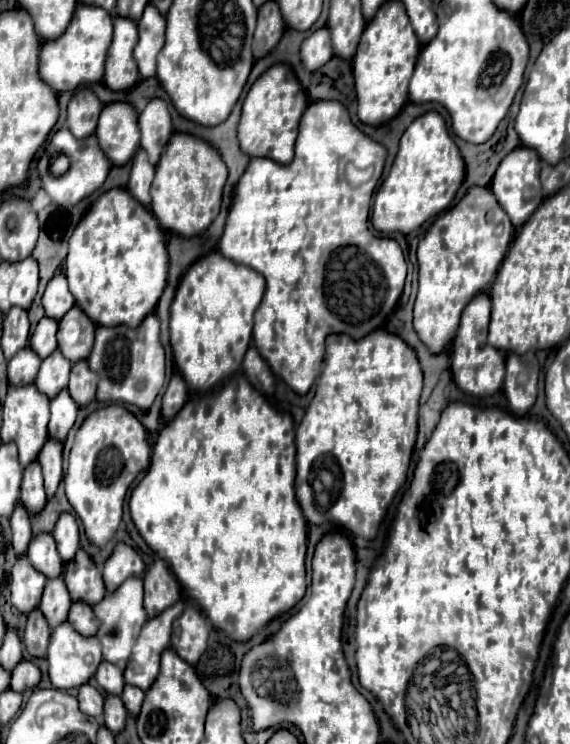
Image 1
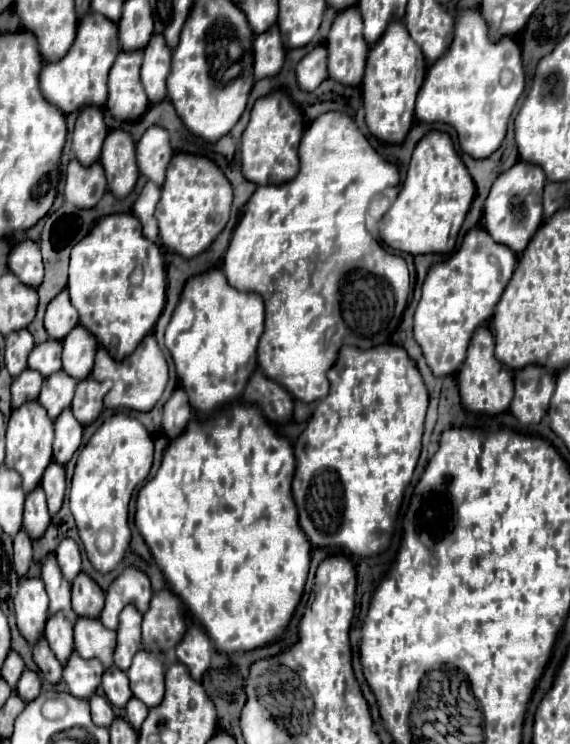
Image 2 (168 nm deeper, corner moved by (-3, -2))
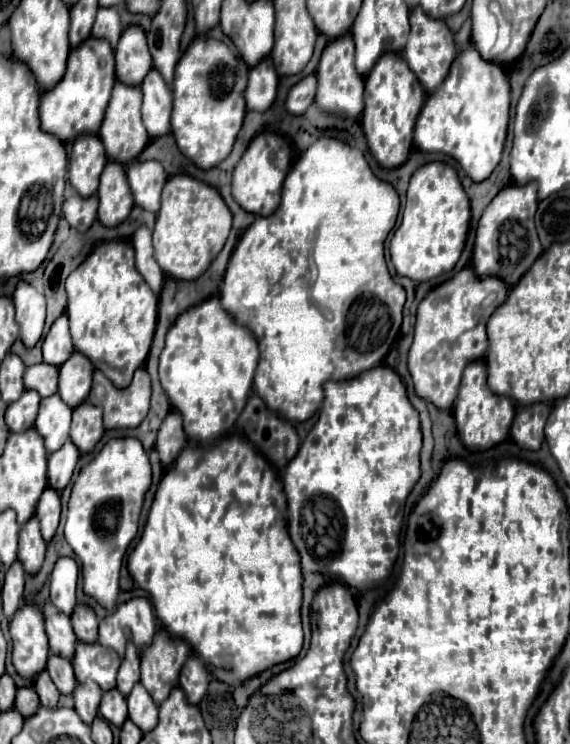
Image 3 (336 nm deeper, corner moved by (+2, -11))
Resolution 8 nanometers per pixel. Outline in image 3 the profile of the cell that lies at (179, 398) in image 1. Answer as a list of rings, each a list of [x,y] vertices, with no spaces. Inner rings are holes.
[[[171,411],[163,419],[163,423],[159,427],[159,433],[157,433],[155,449],[159,451],[161,463],[169,467],[177,459],[177,455],[185,447],[185,443],[187,443],[187,435],[183,431],[183,419],[177,411]]]

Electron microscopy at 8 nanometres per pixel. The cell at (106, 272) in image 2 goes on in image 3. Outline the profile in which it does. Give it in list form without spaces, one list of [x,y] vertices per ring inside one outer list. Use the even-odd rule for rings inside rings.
[[[113,239],[97,243],[87,259],[67,275],[65,289],[75,349],[117,387],[127,387],[135,369],[147,359],[159,305],[157,295],[135,267],[135,249],[131,241]]]

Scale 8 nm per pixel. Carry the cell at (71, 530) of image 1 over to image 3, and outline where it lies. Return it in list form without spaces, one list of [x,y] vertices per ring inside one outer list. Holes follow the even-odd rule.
[[[59,557],[51,573],[51,603],[67,615],[71,615],[77,603],[75,599],[77,577],[79,577],[77,563],[71,557]]]

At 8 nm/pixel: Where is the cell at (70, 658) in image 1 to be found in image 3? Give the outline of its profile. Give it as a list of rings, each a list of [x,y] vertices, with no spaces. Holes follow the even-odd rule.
[[[85,681],[85,683],[77,683],[75,691],[73,691],[73,701],[75,701],[75,711],[79,713],[79,717],[89,725],[91,719],[95,719],[97,715],[97,707],[99,707],[99,699],[101,699],[103,691],[95,681]]]

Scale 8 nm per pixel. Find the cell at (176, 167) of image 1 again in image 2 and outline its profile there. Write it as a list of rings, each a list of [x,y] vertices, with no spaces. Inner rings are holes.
[[[174,154],[166,172],[160,202],[156,206],[156,220],[164,248],[184,258],[198,256],[224,230],[230,218],[230,206],[232,186],[212,160],[192,154]]]

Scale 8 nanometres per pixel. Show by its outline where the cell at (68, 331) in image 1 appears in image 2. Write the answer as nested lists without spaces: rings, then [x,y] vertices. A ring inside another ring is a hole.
[[[76,326],[62,340],[62,344],[64,344],[64,352],[62,352],[64,372],[74,380],[88,378],[94,366],[94,354],[98,350],[96,338],[84,326]]]

